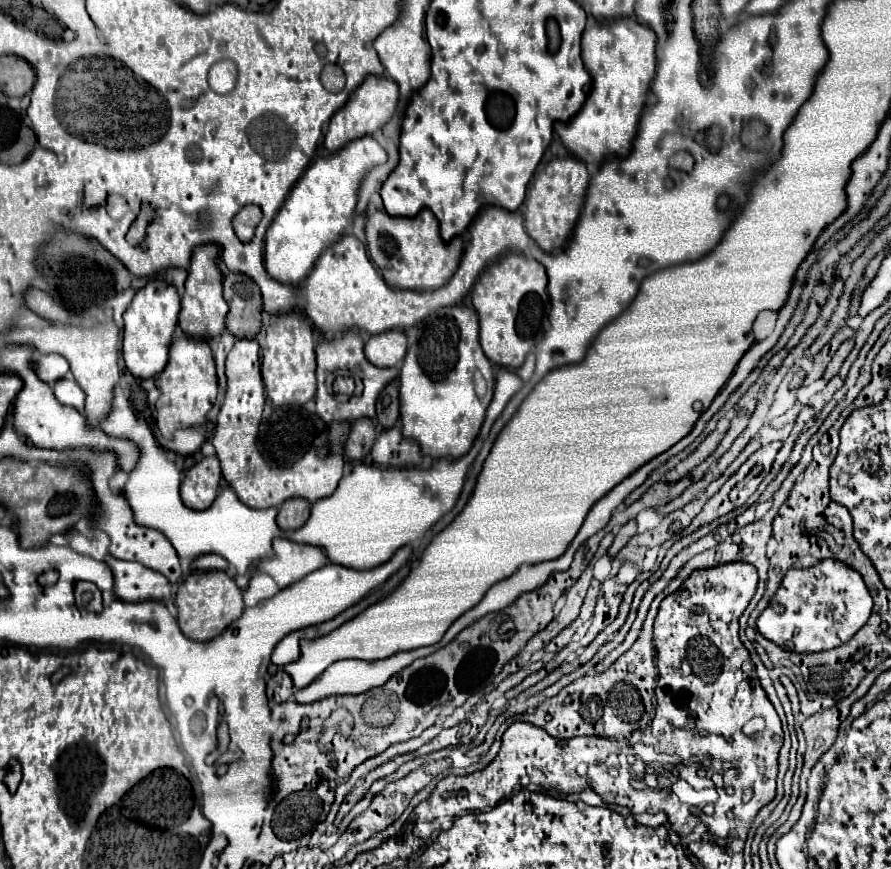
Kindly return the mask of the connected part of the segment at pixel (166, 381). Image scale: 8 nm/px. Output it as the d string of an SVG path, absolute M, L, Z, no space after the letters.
M186 335L174 339L168 365L156 377L156 387L162 393L156 401L156 425L166 439L172 439L176 429L202 425L218 397L216 365L208 343L204 339L192 339Z

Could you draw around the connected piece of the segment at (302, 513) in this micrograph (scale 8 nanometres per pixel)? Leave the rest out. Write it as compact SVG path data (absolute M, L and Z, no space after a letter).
M290 499L286 501L280 511L278 511L278 517L276 517L276 523L282 531L294 531L294 529L300 529L308 517L310 517L310 503L304 501L304 499Z

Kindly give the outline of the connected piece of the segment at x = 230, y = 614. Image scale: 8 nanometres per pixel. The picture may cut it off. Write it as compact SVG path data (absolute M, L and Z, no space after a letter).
M210 571L210 575L190 573L176 593L178 605L178 625L186 637L192 641L210 641L224 633L244 611L242 591L236 587L234 579L228 577L224 571Z

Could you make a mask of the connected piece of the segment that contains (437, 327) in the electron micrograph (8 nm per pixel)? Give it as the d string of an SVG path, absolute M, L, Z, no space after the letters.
M444 307L442 311L436 311L434 315L430 315L430 319L426 319L424 323L418 323L416 327L416 339L414 343L408 347L408 353L404 357L404 365L400 369L400 423L402 423L402 435L406 439L414 439L418 445L420 445L420 451L422 455L430 455L432 459L460 459L464 457L474 439L478 437L480 433L480 427L482 427L482 421L484 421L484 413L486 413L486 407L490 405L492 401L492 391L494 391L494 373L492 373L492 363L486 359L482 347L480 347L480 341L478 341L478 317L476 317L476 311L474 309L468 309L468 307Z

